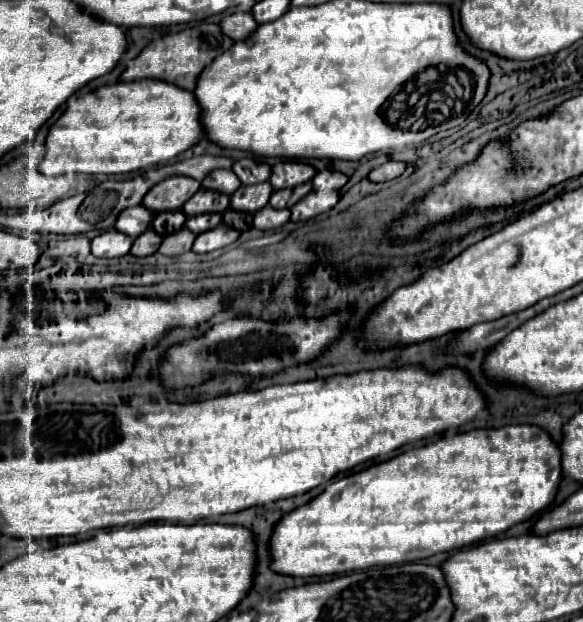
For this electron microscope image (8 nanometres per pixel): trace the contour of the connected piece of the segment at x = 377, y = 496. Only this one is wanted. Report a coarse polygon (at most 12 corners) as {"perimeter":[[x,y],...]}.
{"perimeter":[[537,425],[361,469],[285,515],[273,569],[395,565],[555,501]]}

